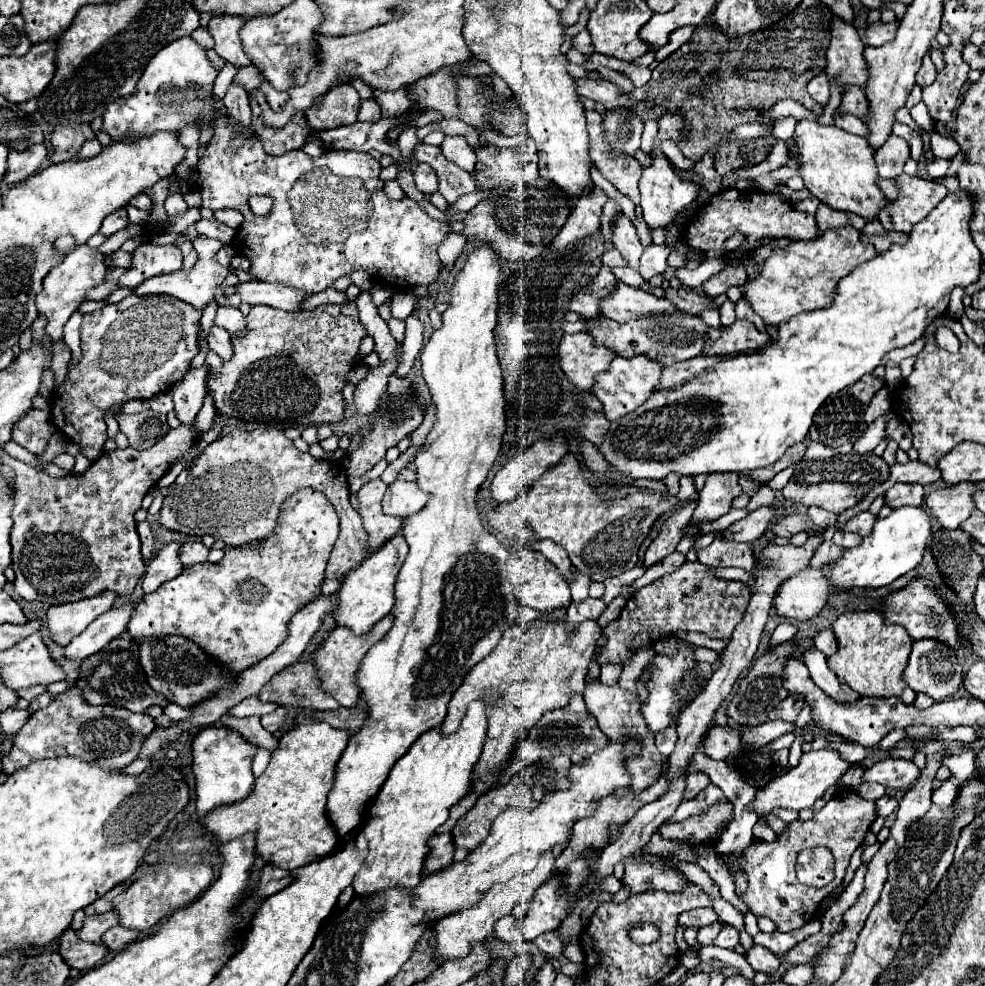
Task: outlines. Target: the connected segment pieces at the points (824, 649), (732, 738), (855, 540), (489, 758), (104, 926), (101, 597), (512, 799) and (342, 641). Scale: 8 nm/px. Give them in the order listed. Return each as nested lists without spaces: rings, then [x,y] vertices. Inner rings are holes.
[[[823,629],[813,637],[813,645],[815,649],[819,649],[821,653],[825,653],[827,657],[831,657],[837,651],[837,641],[835,641],[835,633],[831,629]]]
[[[715,725],[711,733],[707,733],[705,743],[703,743],[703,751],[711,759],[727,759],[729,753],[739,751],[739,749],[741,749],[741,735],[739,731],[727,725],[725,727]]]
[[[837,531],[837,533],[833,535],[833,541],[835,541],[835,545],[841,545],[841,547],[845,547],[845,549],[851,549],[851,547],[859,545],[861,537],[855,535],[855,533],[841,533],[841,531]]]
[[[587,619],[581,623],[545,621],[537,625],[533,625],[533,621],[515,621],[515,625],[503,633],[497,647],[467,673],[447,705],[449,711],[441,723],[443,733],[453,733],[459,727],[467,705],[475,699],[483,699],[485,689],[495,689],[501,693],[501,701],[497,705],[489,705],[487,709],[489,731],[481,759],[473,771],[473,781],[477,783],[479,795],[493,785],[493,775],[499,773],[501,765],[507,761],[507,757],[511,757],[515,745],[527,737],[529,727],[533,727],[545,711],[565,707],[569,705],[573,693],[583,693],[587,667],[599,637],[601,625],[597,619]]]
[[[109,911],[109,913],[97,915],[97,917],[87,917],[83,923],[83,929],[79,931],[79,937],[83,941],[89,941],[89,943],[101,943],[103,933],[115,925],[119,925],[117,911]]]
[[[107,591],[107,593],[97,593],[95,597],[89,597],[83,601],[49,607],[47,617],[49,617],[51,637],[59,645],[67,645],[73,637],[85,631],[87,625],[93,623],[101,613],[109,611],[115,599],[117,599],[117,593]]]
[[[515,775],[507,785],[501,785],[501,787],[495,787],[495,789],[483,793],[483,795],[477,799],[477,803],[475,803],[475,805],[457,821],[457,825],[453,827],[451,835],[453,835],[453,845],[455,845],[455,849],[459,849],[459,847],[463,847],[463,849],[467,849],[467,851],[477,849],[477,847],[485,841],[485,837],[491,833],[491,825],[493,825],[495,817],[497,817],[499,813],[503,813],[507,807],[535,809],[535,803],[533,803],[533,801],[527,801],[527,799],[531,799],[531,789],[525,785],[525,781],[523,781],[521,775]]]
[[[387,615],[383,617],[379,623],[375,623],[371,627],[369,633],[363,633],[363,635],[355,635],[351,629],[347,627],[339,627],[339,629],[333,629],[329,639],[319,647],[317,655],[313,655],[313,665],[317,667],[317,675],[321,679],[321,685],[327,693],[331,693],[339,705],[343,707],[355,707],[359,697],[361,697],[361,689],[357,685],[357,671],[359,671],[359,665],[361,665],[361,659],[363,655],[367,653],[367,649],[377,643],[393,625],[393,615]]]

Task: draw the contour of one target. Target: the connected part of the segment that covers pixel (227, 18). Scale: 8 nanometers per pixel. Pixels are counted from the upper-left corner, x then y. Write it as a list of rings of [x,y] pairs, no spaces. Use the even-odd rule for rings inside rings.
[[[221,15],[209,21],[209,33],[215,39],[215,51],[221,59],[233,63],[235,67],[247,67],[251,61],[243,53],[239,31],[245,25],[245,17],[239,15]]]

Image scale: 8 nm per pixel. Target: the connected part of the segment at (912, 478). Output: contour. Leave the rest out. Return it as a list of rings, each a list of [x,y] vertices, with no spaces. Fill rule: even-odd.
[[[909,461],[909,463],[905,463],[905,465],[901,465],[901,463],[895,463],[893,467],[891,467],[891,475],[889,475],[889,479],[885,481],[885,483],[881,483],[881,485],[877,485],[859,505],[855,505],[853,509],[847,509],[845,513],[841,513],[839,515],[839,519],[837,519],[837,523],[841,525],[841,523],[845,523],[847,519],[851,519],[855,513],[859,513],[859,511],[865,511],[865,509],[869,509],[869,505],[871,505],[871,501],[875,499],[875,497],[879,497],[879,495],[885,495],[885,491],[889,489],[889,487],[893,487],[895,483],[919,483],[919,485],[931,485],[931,483],[937,483],[941,479],[941,473],[939,473],[939,467],[935,465],[935,467],[931,467],[931,465],[927,465],[927,463],[923,463],[923,461]]]

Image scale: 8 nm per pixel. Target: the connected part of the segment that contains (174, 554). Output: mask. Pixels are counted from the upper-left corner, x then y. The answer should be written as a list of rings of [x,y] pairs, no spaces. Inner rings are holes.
[[[171,541],[159,549],[159,553],[153,555],[151,561],[147,561],[147,573],[145,579],[141,581],[141,587],[145,593],[155,591],[159,585],[165,581],[171,581],[183,571],[183,563],[179,561],[181,553],[181,543]]]

